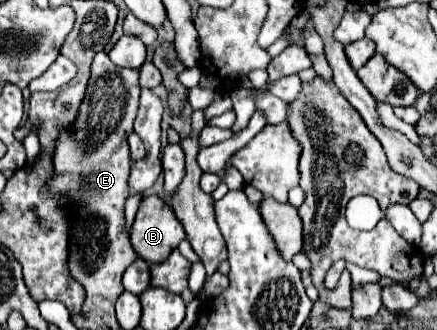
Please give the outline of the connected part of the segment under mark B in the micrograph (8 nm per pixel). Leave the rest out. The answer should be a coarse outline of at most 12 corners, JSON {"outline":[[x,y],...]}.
{"outline":[[155,195],[143,197],[131,231],[137,255],[163,263],[185,229]]}

